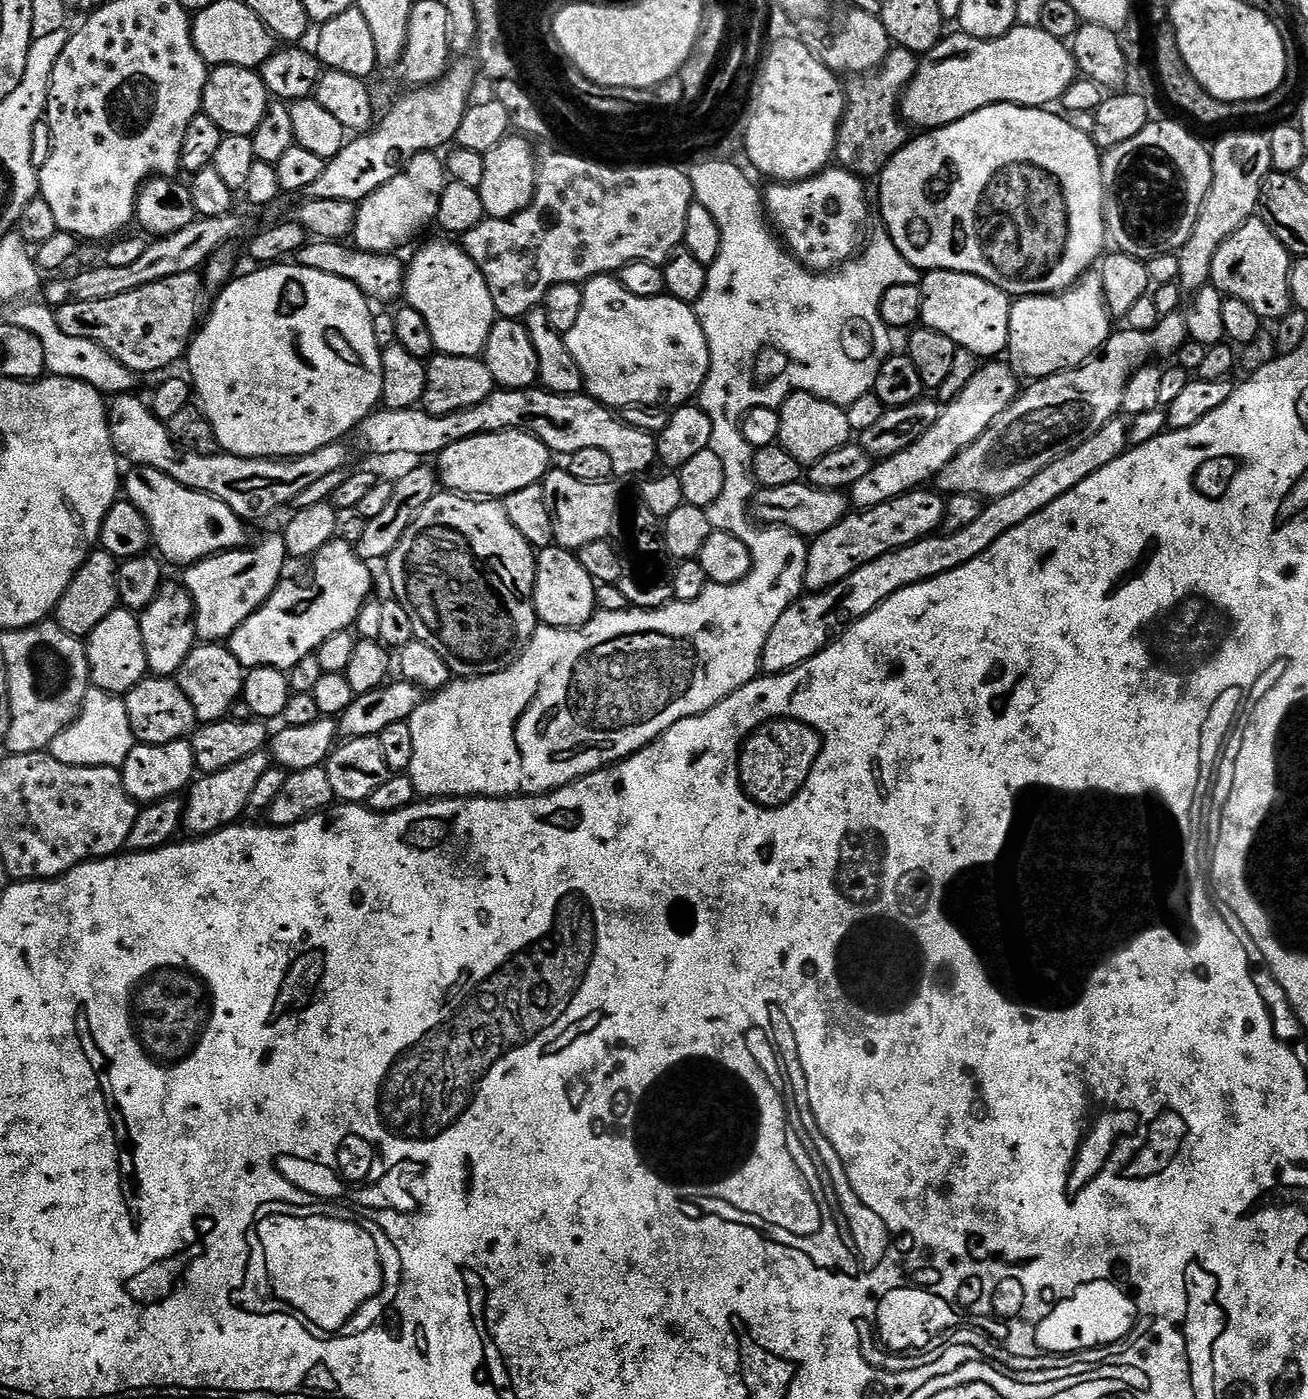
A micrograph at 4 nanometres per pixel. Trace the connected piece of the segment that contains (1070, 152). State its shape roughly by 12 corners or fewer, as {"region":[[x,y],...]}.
{"region":[[988,104],[909,139],[882,228],[925,273],[1067,292],[1105,251],[1102,152]]}

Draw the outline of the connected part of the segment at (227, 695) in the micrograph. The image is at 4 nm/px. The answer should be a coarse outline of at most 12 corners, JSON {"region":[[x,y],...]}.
{"region":[[200,642],[175,674],[200,724],[225,719],[246,669],[223,643]]}

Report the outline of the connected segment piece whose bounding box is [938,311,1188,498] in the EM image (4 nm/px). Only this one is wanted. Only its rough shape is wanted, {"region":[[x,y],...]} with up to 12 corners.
{"region":[[1179,311],[1033,380],[940,471],[995,498],[1117,419],[1128,380],[1188,340]]}

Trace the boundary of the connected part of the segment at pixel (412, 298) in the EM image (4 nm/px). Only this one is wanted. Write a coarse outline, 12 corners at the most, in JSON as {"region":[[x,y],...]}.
{"region":[[436,240],[406,268],[403,299],[434,349],[479,357],[497,322],[482,270]]}

